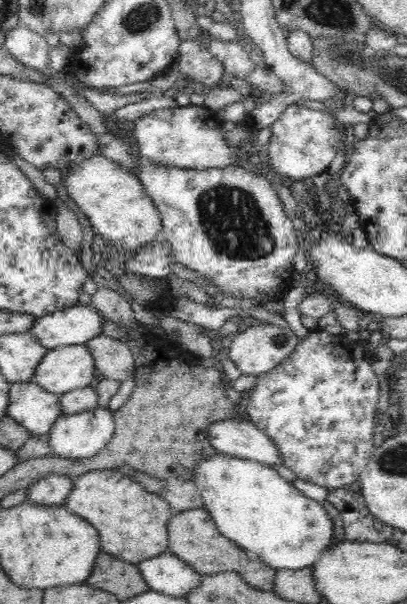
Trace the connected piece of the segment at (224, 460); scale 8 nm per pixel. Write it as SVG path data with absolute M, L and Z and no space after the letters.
M222 453L201 462L195 475L195 484L203 496L204 507L216 521L219 531L252 557L276 570L298 570L315 566L331 547L331 539L335 535L335 523L323 504L306 497L292 483L281 477L275 468Z

